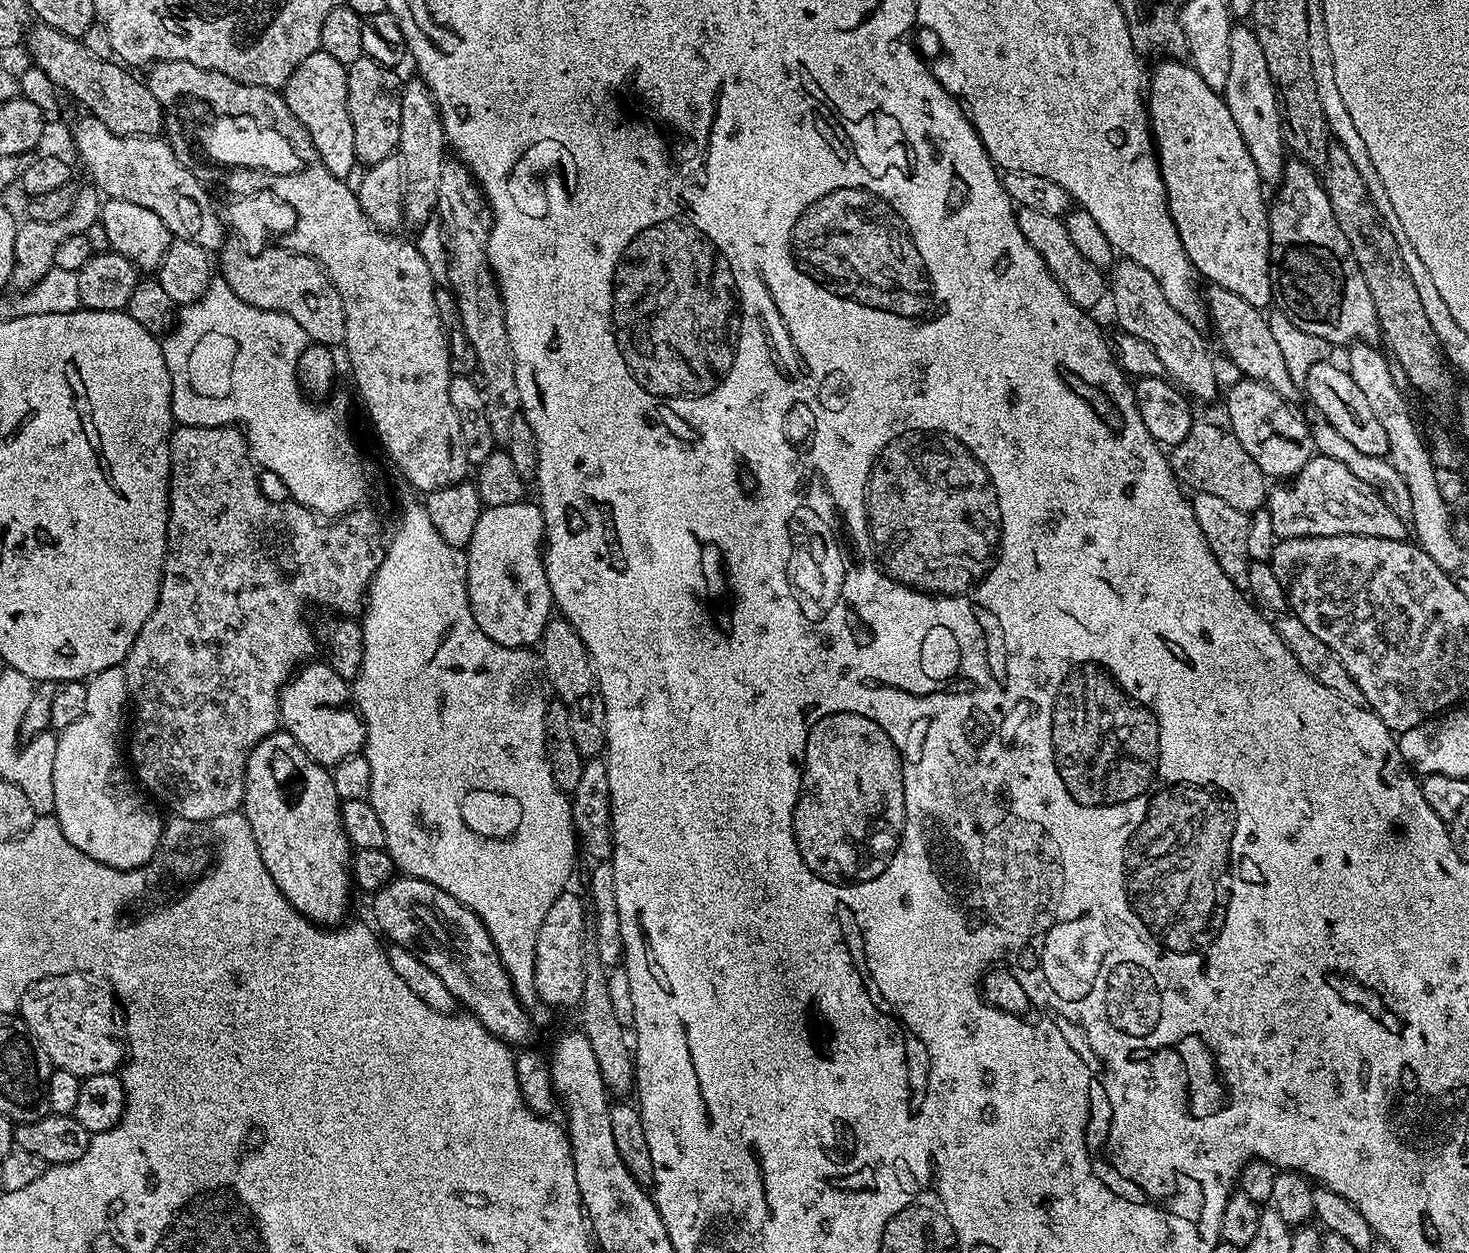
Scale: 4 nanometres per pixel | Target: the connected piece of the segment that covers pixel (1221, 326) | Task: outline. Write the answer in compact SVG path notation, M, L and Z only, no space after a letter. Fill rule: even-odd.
M1209 287L1206 292L1206 303L1211 327L1213 329L1216 327L1225 354L1236 363L1240 374L1249 380L1261 380L1262 383L1269 384L1285 400L1295 401L1298 384L1290 376L1286 360L1283 358L1277 342L1274 342L1274 336L1271 334L1268 324L1269 317L1261 309L1250 306L1250 302L1246 302L1246 298L1238 298L1238 294L1225 288Z

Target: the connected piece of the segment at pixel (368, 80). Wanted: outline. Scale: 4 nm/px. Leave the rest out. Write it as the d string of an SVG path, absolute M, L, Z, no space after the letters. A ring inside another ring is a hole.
M362 55L358 62L347 65L348 70L348 109L350 122L354 122L354 154L361 165L377 164L384 158L397 155L402 134L402 80L393 69L374 62Z

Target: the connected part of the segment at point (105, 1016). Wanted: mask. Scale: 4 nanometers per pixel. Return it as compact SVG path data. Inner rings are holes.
M67 972L65 976L50 976L47 980L40 980L32 987L23 989L21 996L24 997L21 998L20 1008L18 1008L18 1015L24 1019L24 1025L28 1027L33 1040L49 1056L53 1065L81 1078L116 1072L126 1060L125 1045L121 1041L120 1044L116 1041L116 1032L118 1036L117 1001L111 991L99 992L91 982L93 983L87 975L79 972Z

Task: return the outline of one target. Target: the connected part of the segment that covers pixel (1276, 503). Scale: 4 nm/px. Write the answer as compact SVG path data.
M1313 455L1300 473L1287 482L1280 482L1269 491L1267 510L1270 522L1274 522L1277 537L1310 538L1311 536L1369 536L1408 540L1410 528L1395 512L1393 505L1380 497L1358 474L1350 470L1338 458Z

